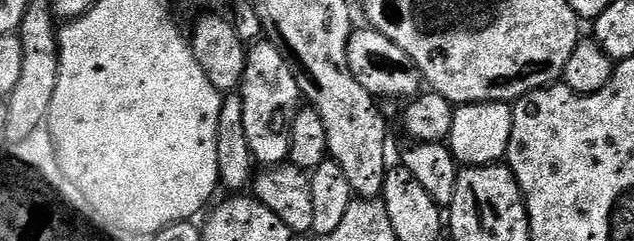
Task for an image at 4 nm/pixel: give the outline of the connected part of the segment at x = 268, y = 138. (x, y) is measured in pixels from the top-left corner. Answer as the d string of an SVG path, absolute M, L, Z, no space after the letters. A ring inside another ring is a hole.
M260 40L248 47L247 64L243 68L243 80L239 93L243 100L243 125L247 131L247 144L251 144L254 159L265 168L276 168L282 165L289 157L289 145L291 144L289 133L293 127L293 117L297 115L302 105L303 95L299 84L295 84L295 76L287 60L281 55L279 48L275 48L273 42Z

